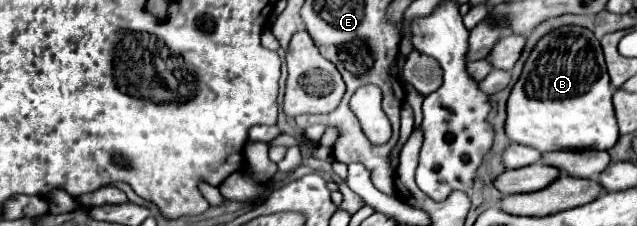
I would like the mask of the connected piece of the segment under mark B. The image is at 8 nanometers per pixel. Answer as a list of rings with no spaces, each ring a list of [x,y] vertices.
[[[564,25],[544,35],[530,51],[520,79],[514,83],[506,101],[506,137],[514,143],[522,143],[538,149],[540,153],[562,149],[610,149],[618,141],[618,125],[612,109],[612,87],[606,73],[600,41],[594,33],[580,25]]]

